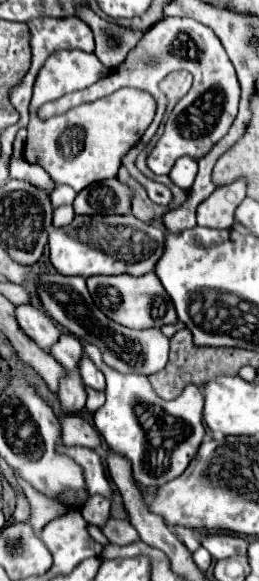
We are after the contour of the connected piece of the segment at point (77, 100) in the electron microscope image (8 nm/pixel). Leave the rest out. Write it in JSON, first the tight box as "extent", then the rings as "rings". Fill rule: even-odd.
{"extent":[40,18,240,204],"rings":[[[170,18],[170,20],[164,20],[162,24],[156,24],[156,28],[152,28],[142,40],[140,44],[136,46],[134,52],[130,52],[128,60],[124,60],[124,64],[114,70],[108,78],[102,78],[100,82],[84,88],[84,90],[78,90],[78,92],[72,92],[72,94],[66,94],[62,96],[60,100],[54,100],[54,102],[48,102],[40,108],[40,114],[44,118],[48,116],[54,116],[54,114],[60,114],[60,112],[66,112],[68,108],[72,106],[78,106],[78,104],[84,104],[84,102],[94,102],[98,98],[104,98],[124,86],[132,86],[132,88],[138,88],[138,90],[146,90],[150,92],[156,102],[158,102],[158,110],[156,110],[156,118],[154,122],[150,124],[150,128],[146,130],[146,134],[142,136],[140,144],[134,146],[126,158],[124,158],[124,166],[128,168],[128,172],[148,190],[148,196],[150,200],[154,200],[156,204],[170,204],[172,202],[172,192],[168,186],[156,182],[156,180],[150,180],[146,178],[144,174],[140,174],[140,170],[136,168],[136,156],[146,150],[148,142],[152,140],[154,132],[158,130],[160,122],[162,122],[162,116],[166,112],[166,106],[168,106],[168,100],[166,96],[162,94],[160,90],[160,82],[164,80],[164,76],[168,72],[174,72],[174,70],[188,70],[190,74],[194,74],[194,84],[192,84],[192,90],[176,104],[176,108],[172,110],[170,114],[170,122],[166,124],[164,128],[164,134],[162,138],[158,140],[156,148],[152,150],[152,154],[148,156],[148,166],[154,174],[168,174],[174,166],[174,162],[180,158],[180,156],[190,156],[188,152],[194,152],[194,158],[202,158],[222,136],[226,136],[226,132],[230,130],[236,114],[238,114],[238,100],[240,100],[240,84],[236,80],[236,72],[234,72],[234,66],[224,50],[222,44],[218,44],[218,36],[204,24],[196,22],[196,20],[190,20],[190,18]],[[148,56],[160,56],[162,62],[154,68],[148,68],[144,64],[144,58]]]}

